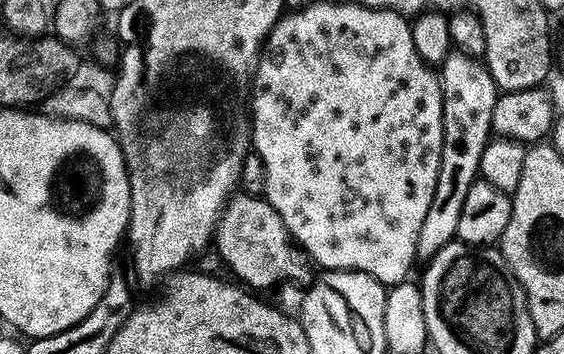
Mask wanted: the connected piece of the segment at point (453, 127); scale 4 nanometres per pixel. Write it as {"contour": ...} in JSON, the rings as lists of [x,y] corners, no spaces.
{"contour":[[[457,50],[449,51],[444,58],[438,77],[443,94],[443,142],[438,184],[435,185],[434,199],[426,212],[426,220],[422,222],[416,245],[416,257],[422,262],[431,261],[442,247],[456,238],[463,201],[470,184],[477,181],[482,152],[490,140],[494,104],[500,95],[487,65]]]}

